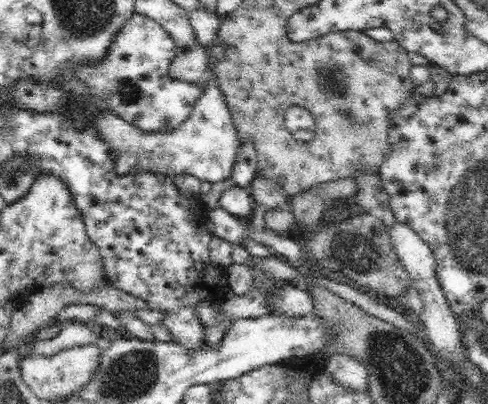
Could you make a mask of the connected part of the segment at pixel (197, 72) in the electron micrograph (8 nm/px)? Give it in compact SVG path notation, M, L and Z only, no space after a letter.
M196 44L193 48L179 53L173 58L169 66L169 75L179 80L203 85L209 73L207 67L204 66L205 60L205 48Z

